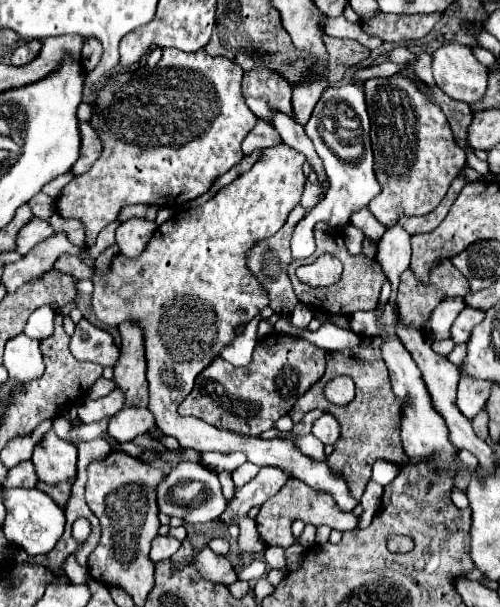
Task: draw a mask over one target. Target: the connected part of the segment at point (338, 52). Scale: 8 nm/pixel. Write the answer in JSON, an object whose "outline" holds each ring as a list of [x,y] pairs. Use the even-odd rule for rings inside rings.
{"outline":[[[324,35],[324,43],[328,47],[330,53],[330,63],[328,63],[328,83],[342,79],[342,75],[350,69],[350,67],[358,67],[360,65],[360,43],[354,39],[336,39],[336,37],[328,37]]]}

